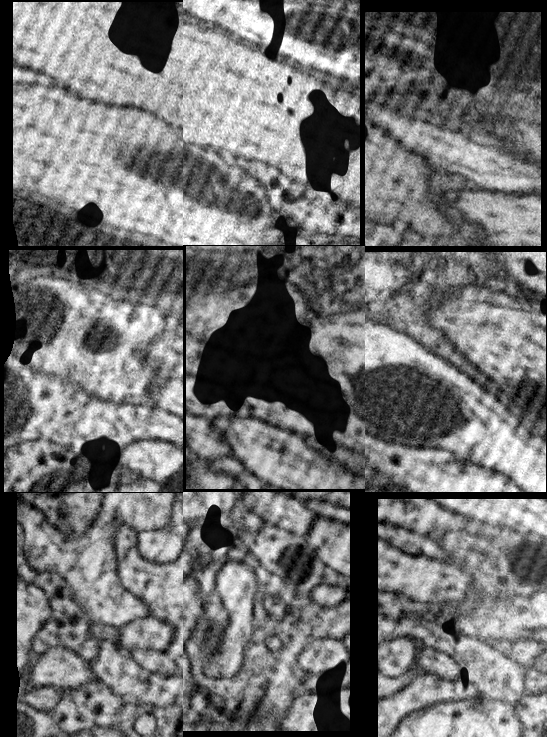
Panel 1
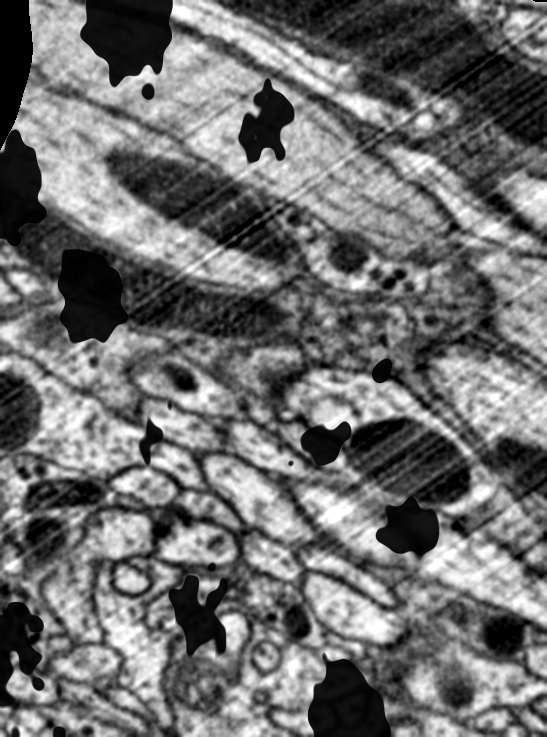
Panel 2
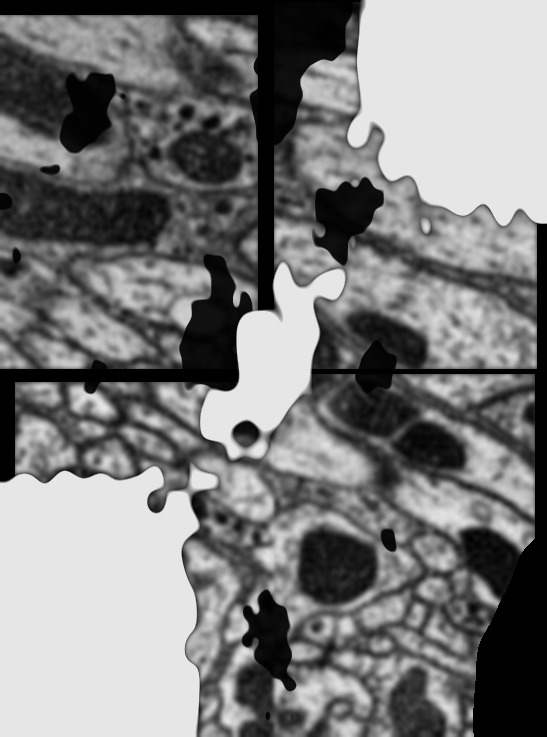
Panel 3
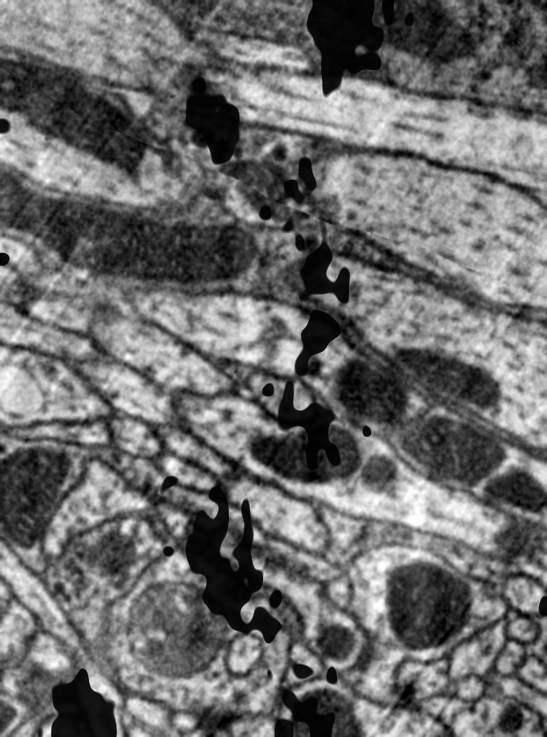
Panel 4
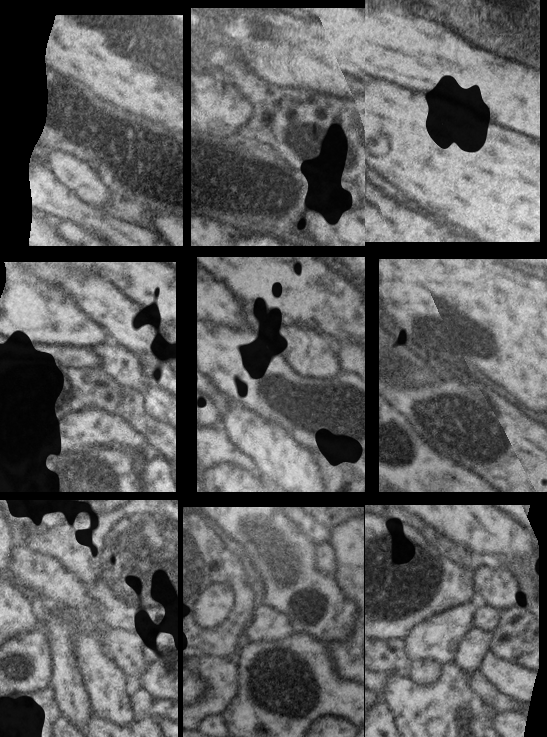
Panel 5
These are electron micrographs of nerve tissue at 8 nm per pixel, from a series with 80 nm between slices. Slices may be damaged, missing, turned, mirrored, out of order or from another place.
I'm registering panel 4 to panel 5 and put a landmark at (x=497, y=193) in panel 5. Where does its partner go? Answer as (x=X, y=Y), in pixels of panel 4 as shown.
(x=456, y=237)

